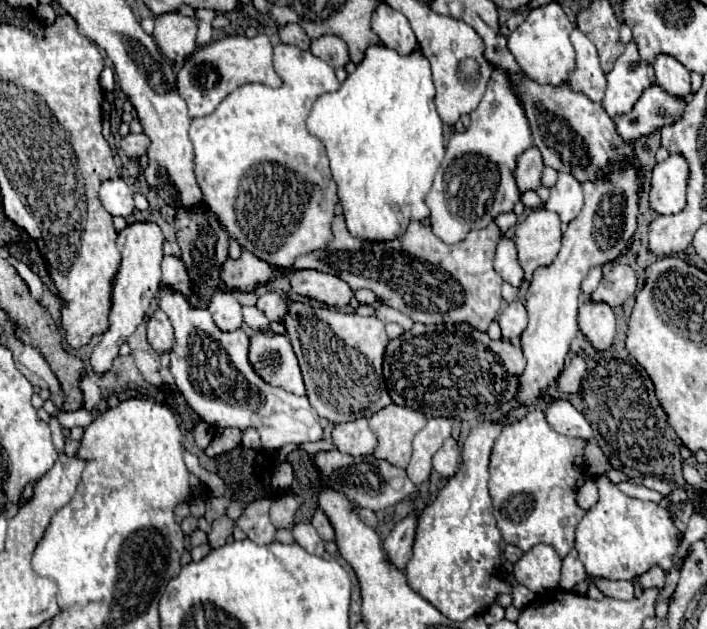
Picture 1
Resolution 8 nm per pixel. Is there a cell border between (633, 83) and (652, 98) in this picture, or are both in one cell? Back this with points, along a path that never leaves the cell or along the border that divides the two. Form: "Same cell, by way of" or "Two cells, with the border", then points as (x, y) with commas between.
Two cells, with the border (614, 119), (617, 116), (631, 112), (637, 100), (639, 100), (643, 92), (651, 84)

